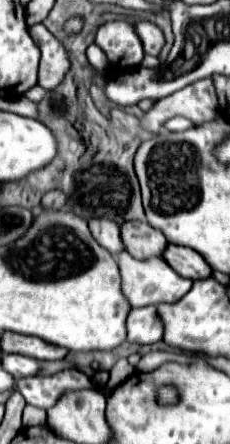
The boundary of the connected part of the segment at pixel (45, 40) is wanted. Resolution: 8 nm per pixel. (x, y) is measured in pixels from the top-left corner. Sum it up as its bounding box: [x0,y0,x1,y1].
[29,24,69,90]

